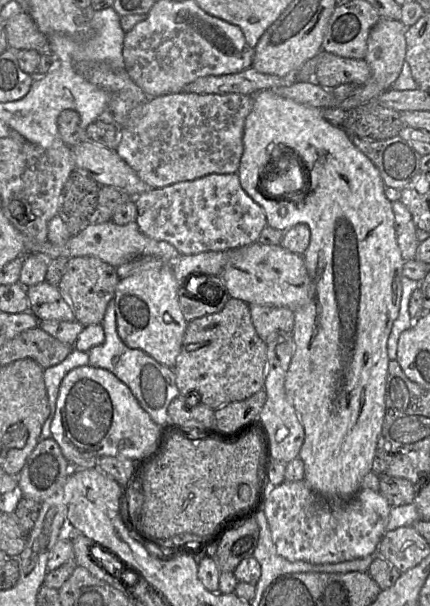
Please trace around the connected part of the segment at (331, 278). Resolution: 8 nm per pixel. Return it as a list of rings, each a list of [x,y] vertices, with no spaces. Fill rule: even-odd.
[[[262,90],[253,95],[253,107],[245,120],[243,134],[243,154],[237,174],[243,190],[259,204],[266,216],[268,226],[286,231],[297,224],[307,224],[310,229],[310,242],[303,253],[303,259],[308,274],[314,283],[314,296],[305,305],[294,310],[294,328],[292,337],[295,342],[295,352],[285,378],[285,391],[287,398],[295,408],[300,422],[304,428],[305,439],[298,457],[303,461],[305,468],[304,481],[317,494],[335,501],[345,501],[354,497],[362,486],[364,476],[372,470],[377,442],[382,430],[385,417],[385,392],[388,373],[387,341],[393,322],[398,316],[402,296],[402,269],[405,263],[398,246],[395,230],[395,218],[392,202],[385,196],[385,184],[378,168],[363,154],[352,142],[351,137],[342,127],[329,123],[322,115],[323,108],[307,106],[292,99],[276,95],[272,90]],[[294,156],[299,158],[304,167],[308,165],[312,186],[302,197],[287,194],[269,194],[263,187],[271,182],[284,167],[291,167]]]

